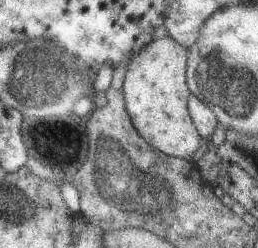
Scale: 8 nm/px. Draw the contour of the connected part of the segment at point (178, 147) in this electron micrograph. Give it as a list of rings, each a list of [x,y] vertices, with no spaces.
[[[170,34],[154,39],[139,57],[134,57],[131,60],[125,78],[124,90],[127,109],[138,132],[154,148],[161,150],[164,154],[192,161],[190,158],[200,148],[202,136],[189,111],[189,98],[192,92],[187,82],[186,64],[188,64],[187,48],[176,42]]]

